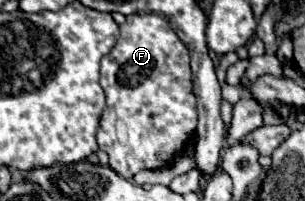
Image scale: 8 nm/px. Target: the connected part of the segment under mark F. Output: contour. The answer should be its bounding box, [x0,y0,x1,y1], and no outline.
[97,16,197,180]

